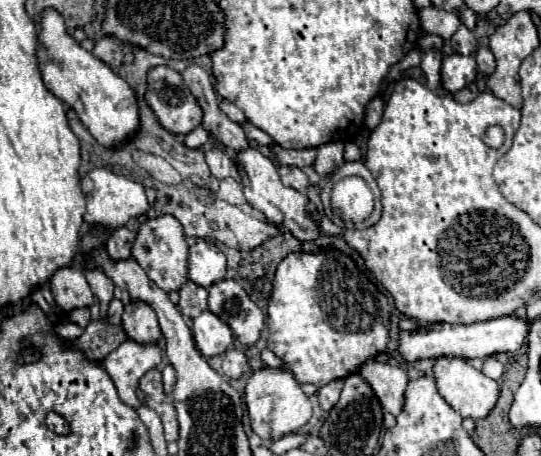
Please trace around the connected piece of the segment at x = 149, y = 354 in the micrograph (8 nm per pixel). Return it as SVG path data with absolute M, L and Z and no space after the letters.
M125 340L117 350L113 350L101 366L107 370L111 380L117 386L119 398L133 406L139 408L141 402L135 394L135 388L139 384L139 378L155 368L161 362L163 350L159 344L139 344L135 340Z

